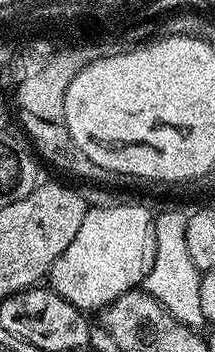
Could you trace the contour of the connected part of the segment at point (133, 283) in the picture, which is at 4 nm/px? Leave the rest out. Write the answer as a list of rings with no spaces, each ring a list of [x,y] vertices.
[[[105,204],[102,208],[90,207],[85,213],[83,223],[79,225],[79,234],[71,238],[71,246],[59,254],[59,258],[49,271],[47,280],[53,291],[59,293],[67,302],[86,314],[103,310],[115,298],[140,289],[147,274],[153,269],[157,235],[155,234],[155,216],[141,204]]]

